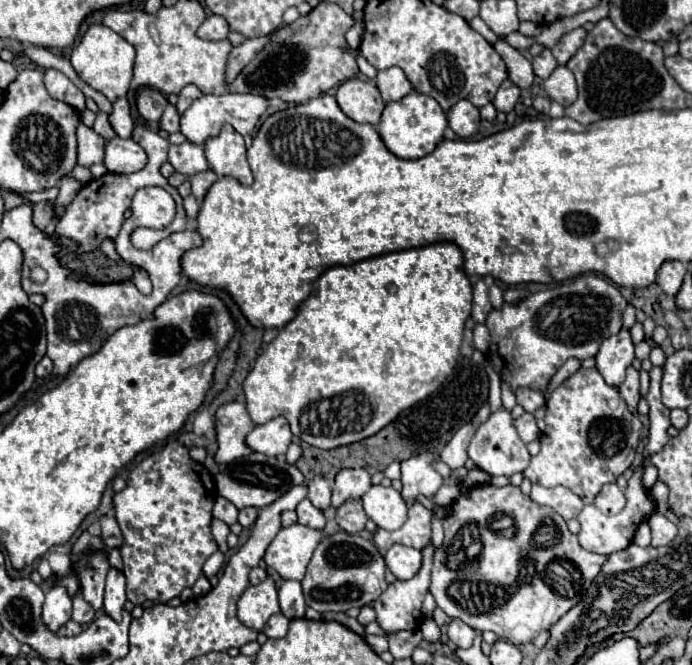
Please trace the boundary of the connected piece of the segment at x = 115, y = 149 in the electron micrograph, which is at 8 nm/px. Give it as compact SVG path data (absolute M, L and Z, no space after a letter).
M113 138L105 144L103 164L109 172L115 174L131 174L141 170L147 164L147 154L135 140Z

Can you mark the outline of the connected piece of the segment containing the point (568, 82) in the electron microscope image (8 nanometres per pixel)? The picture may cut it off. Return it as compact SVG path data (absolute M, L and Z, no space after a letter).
M565 66L555 68L553 74L543 84L547 96L555 102L559 102L563 108L571 106L577 100L577 84L573 78L573 72Z

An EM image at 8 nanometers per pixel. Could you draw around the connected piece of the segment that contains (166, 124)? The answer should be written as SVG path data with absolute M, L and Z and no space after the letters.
M169 104L165 108L165 114L163 114L163 118L161 118L159 124L167 132L179 132L179 112L177 112L177 108L173 104Z

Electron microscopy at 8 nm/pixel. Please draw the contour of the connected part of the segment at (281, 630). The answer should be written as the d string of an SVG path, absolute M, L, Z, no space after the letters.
M281 612L279 614L273 614L267 622L267 626L263 628L263 634L267 638L283 638L289 630L289 618L285 618Z

